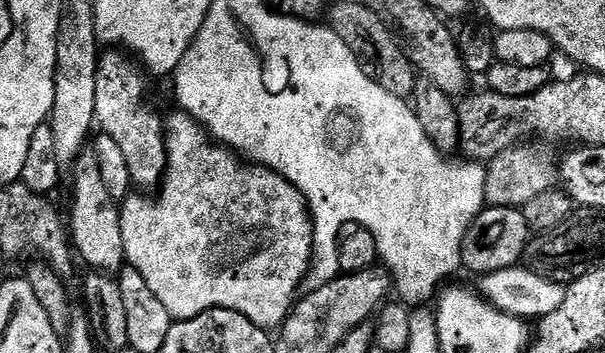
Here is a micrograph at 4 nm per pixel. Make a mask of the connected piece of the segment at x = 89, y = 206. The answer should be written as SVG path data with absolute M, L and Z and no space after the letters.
M86 149L73 162L73 200L67 211L67 230L78 260L89 266L90 272L102 271L104 275L116 276L126 266L125 250L123 249L123 225L118 200L107 193L100 173L96 150Z

